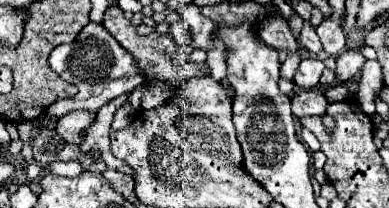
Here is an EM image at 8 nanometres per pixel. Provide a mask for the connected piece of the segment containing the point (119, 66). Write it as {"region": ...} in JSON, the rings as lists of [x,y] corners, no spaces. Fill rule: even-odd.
{"region":[[[88,23],[86,29],[76,37],[76,41],[72,41],[68,45],[54,47],[48,61],[50,61],[50,67],[64,81],[78,87],[78,93],[72,99],[56,101],[46,109],[46,117],[50,121],[58,121],[62,115],[76,111],[76,109],[98,111],[102,105],[106,105],[114,97],[118,97],[122,93],[130,93],[136,87],[140,87],[142,83],[146,83],[144,73],[140,71],[132,53],[124,51],[124,47],[120,47],[112,39],[112,35],[102,25],[96,25],[96,23]]]}

